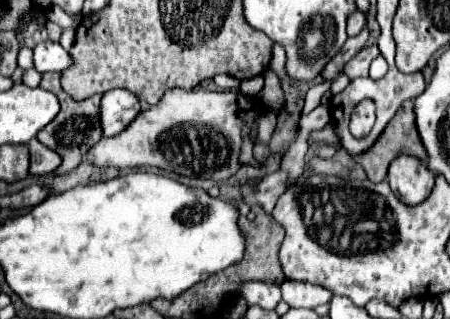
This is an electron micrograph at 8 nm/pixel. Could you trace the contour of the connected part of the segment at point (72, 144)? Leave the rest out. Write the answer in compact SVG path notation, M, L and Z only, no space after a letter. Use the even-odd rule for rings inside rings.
M59 72L41 74L39 86L53 92L59 98L61 112L57 114L57 118L53 118L53 122L49 122L49 126L45 126L45 130L41 130L41 134L37 134L37 140L43 142L45 146L49 146L51 150L55 150L63 158L63 164L57 168L57 172L69 172L83 160L83 156L89 152L89 148L101 140L101 124L99 124L99 114L97 114L101 96L97 94L97 96L91 96L81 102L73 100L69 94L63 92L63 88L59 84Z

